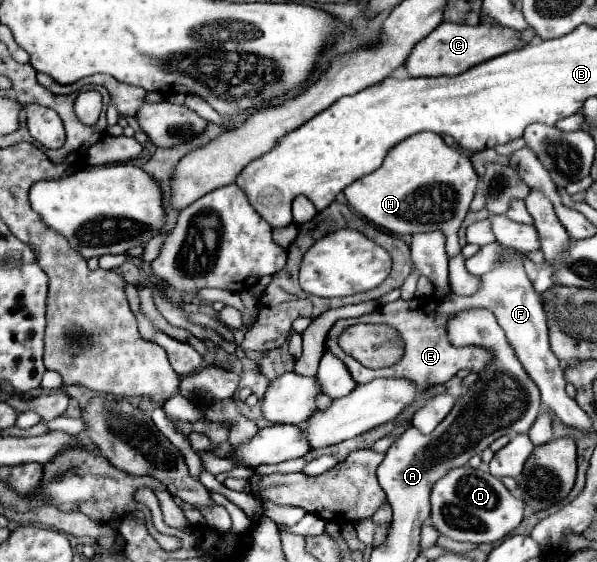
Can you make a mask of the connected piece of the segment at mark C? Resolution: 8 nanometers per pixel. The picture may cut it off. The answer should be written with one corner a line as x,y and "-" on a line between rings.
440,23
430,35
426,35
424,39
420,39
412,53
408,55
406,63
404,63
404,71
408,73
408,77
438,77
438,75
460,75
466,69
498,57
502,53
520,49
524,43
532,41
534,37
534,29
526,29
526,31
514,31
508,27
486,27
486,25
454,25
454,23

